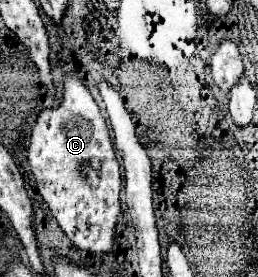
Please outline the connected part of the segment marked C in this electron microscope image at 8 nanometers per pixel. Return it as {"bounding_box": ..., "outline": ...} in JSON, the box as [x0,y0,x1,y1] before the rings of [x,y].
{"bounding_box":[28,74,120,254],"outline":[[[78,74],[66,76],[62,104],[38,116],[28,162],[44,202],[72,244],[90,254],[112,252],[120,216],[120,166],[100,108]]]}

